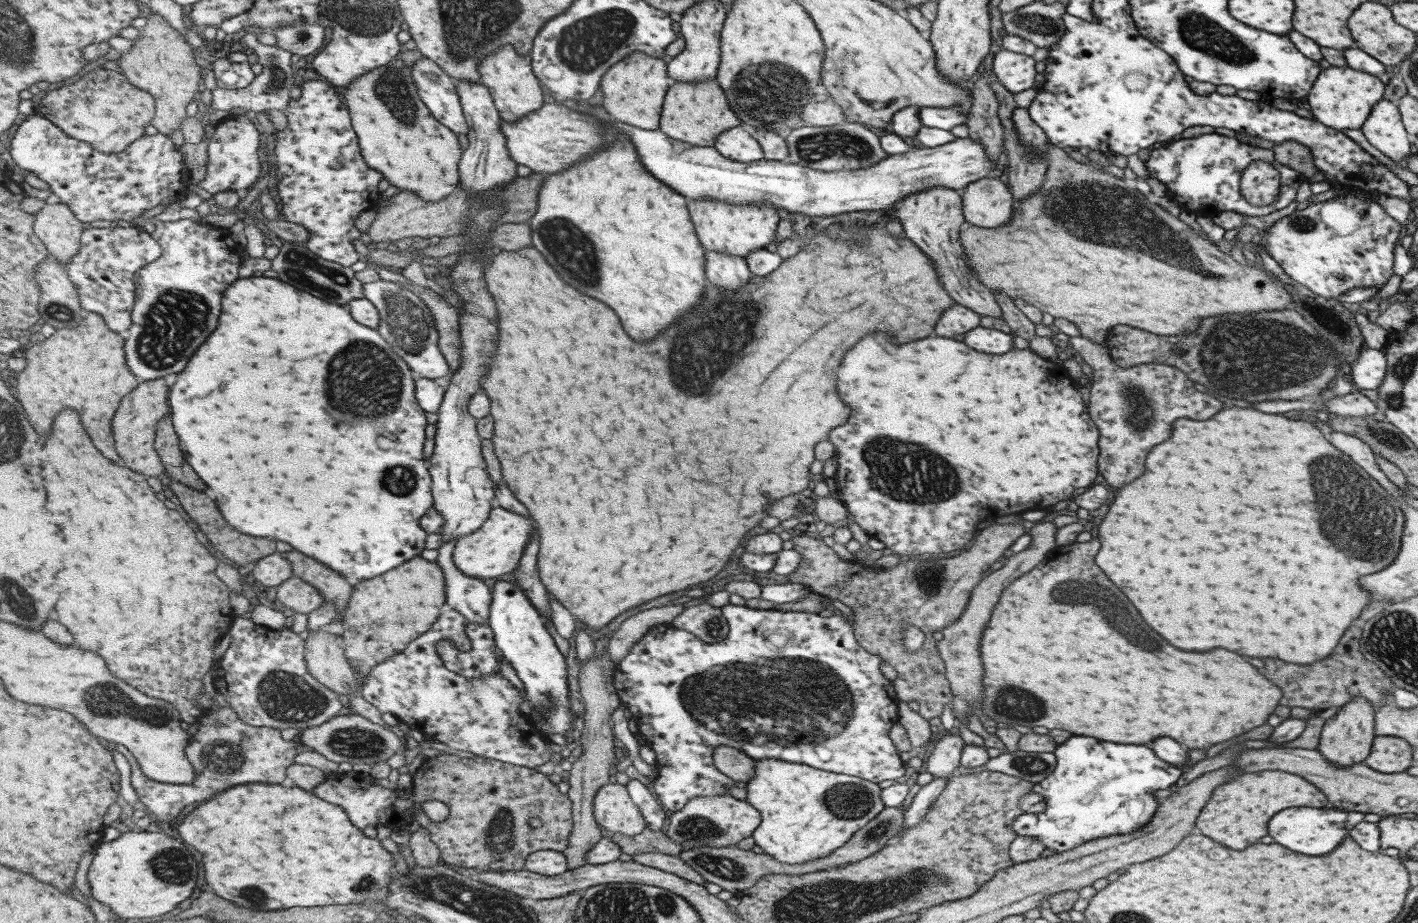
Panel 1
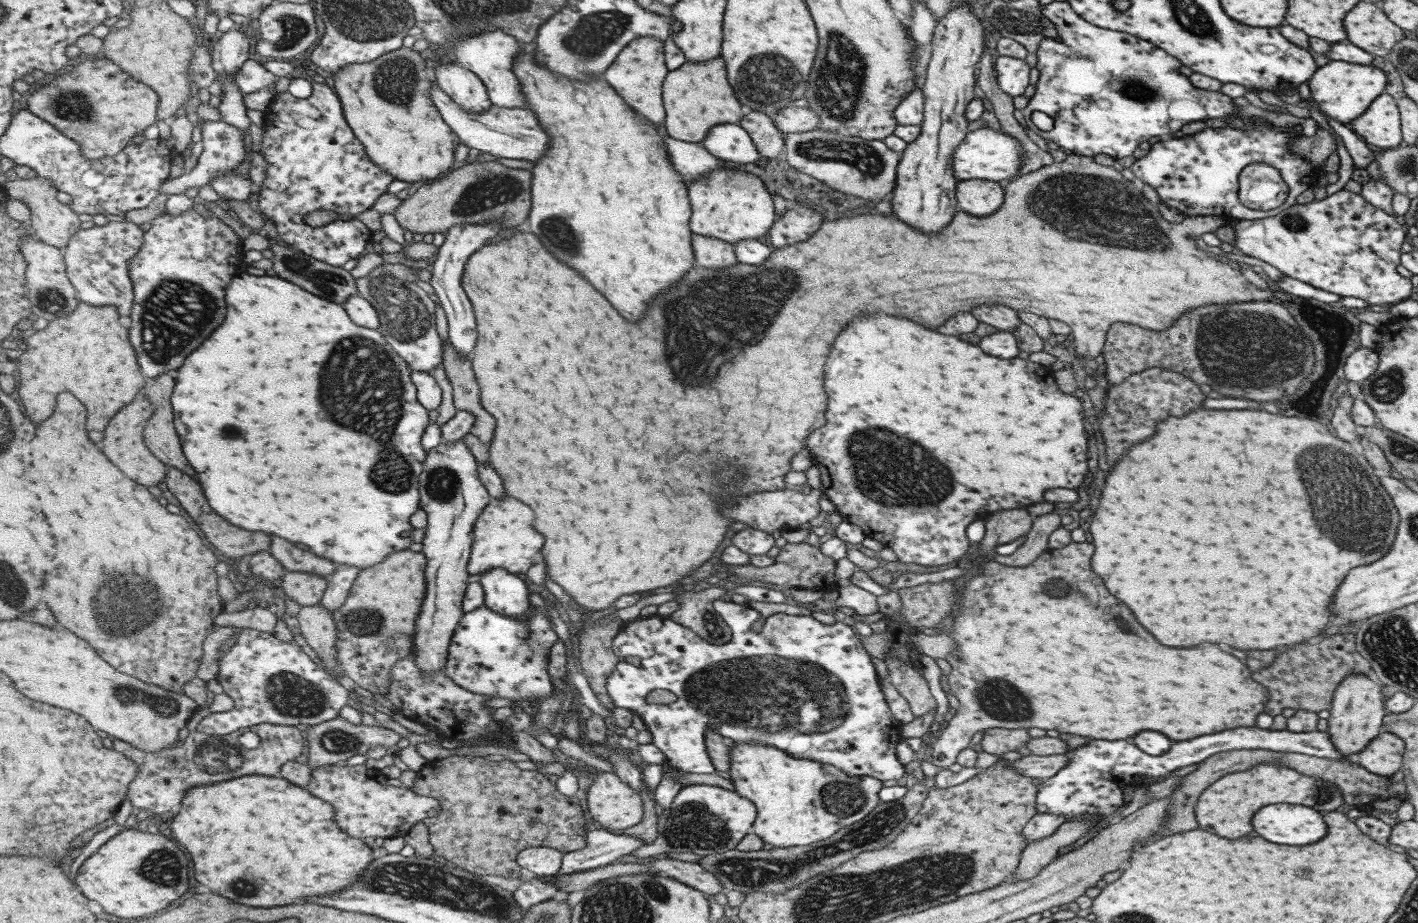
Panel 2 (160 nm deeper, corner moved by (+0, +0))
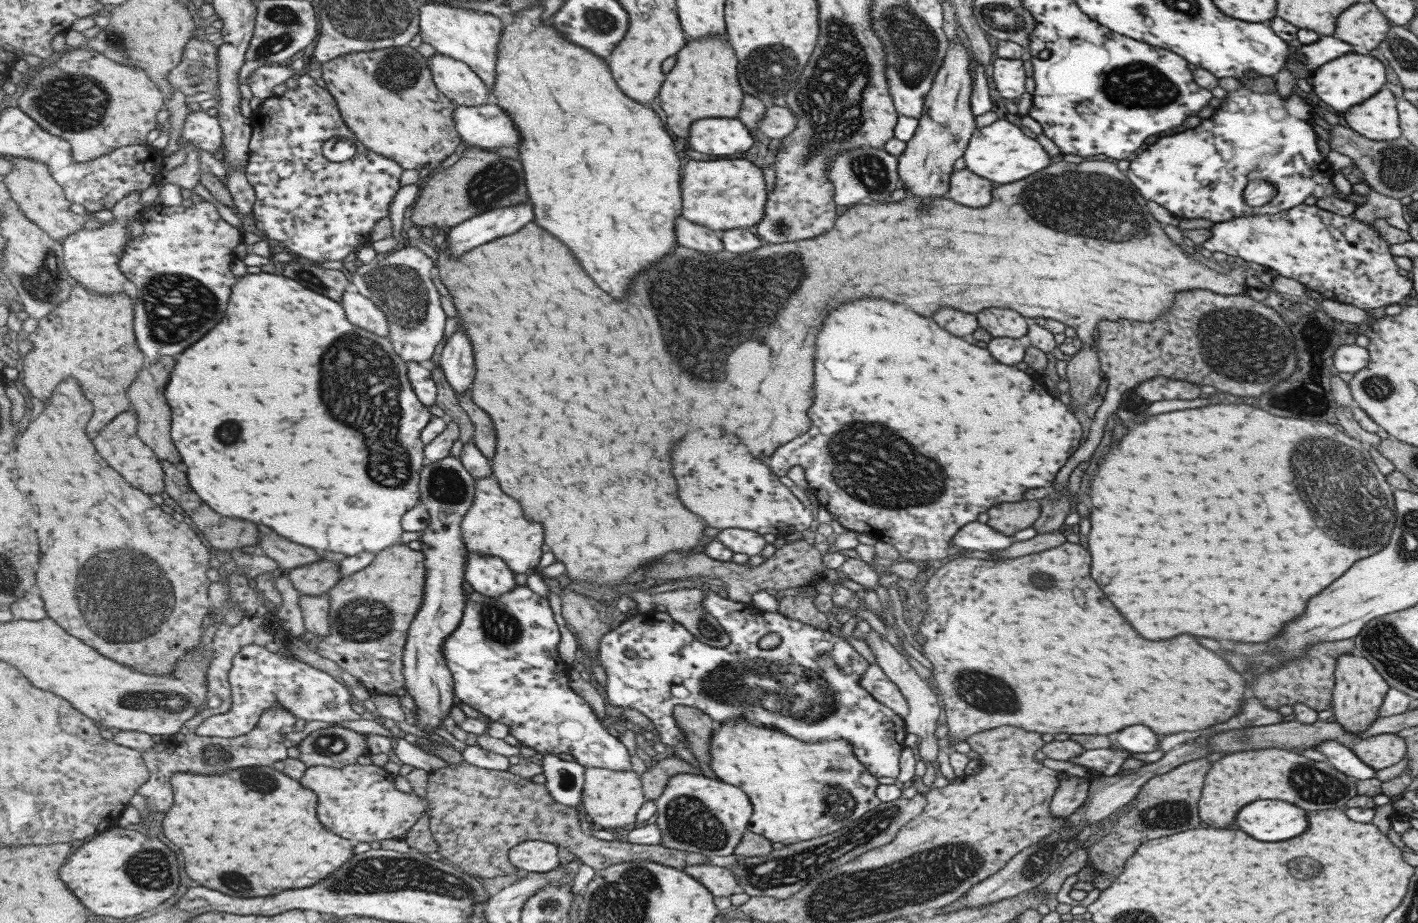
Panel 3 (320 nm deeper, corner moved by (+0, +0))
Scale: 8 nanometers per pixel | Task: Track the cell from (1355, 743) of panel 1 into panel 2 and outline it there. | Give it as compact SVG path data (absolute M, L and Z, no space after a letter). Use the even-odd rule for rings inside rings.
M1357 673L1344 676L1343 682L1335 688L1325 732L1329 735L1329 742L1333 744L1333 748L1343 758L1361 752L1380 733L1382 720L1387 715L1381 689L1382 686L1377 681L1373 682L1369 677Z

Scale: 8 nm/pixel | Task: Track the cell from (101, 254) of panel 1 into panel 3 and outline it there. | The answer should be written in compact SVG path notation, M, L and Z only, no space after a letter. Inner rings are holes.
M141 191L132 192L111 211L115 218L114 222L106 224L101 230L81 230L64 240L63 262L74 282L79 281L84 284L85 288L99 294L127 292L129 296L135 296L135 300L137 300L137 286L123 274L120 262L122 254L125 254L126 246L135 240L135 237L131 237L127 231L127 224L131 222L129 218L139 220L142 212L147 208L145 204L141 203L141 199Z

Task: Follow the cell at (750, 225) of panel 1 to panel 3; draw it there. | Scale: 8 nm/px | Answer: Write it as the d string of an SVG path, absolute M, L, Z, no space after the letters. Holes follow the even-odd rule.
M715 159L715 160L688 160L680 172L680 198L681 216L693 224L703 226L711 232L719 234L723 230L757 226L763 218L763 206L765 206L766 192L762 170L747 159Z

